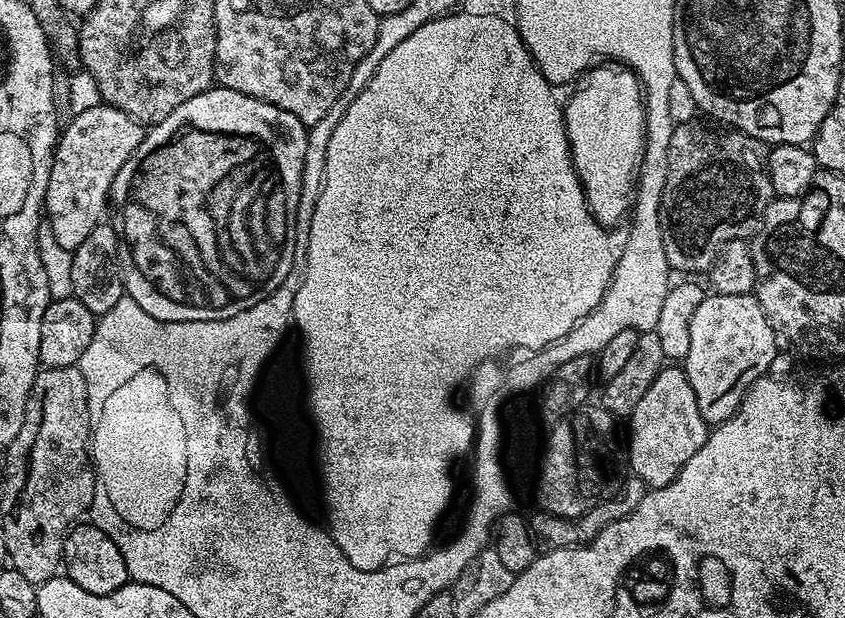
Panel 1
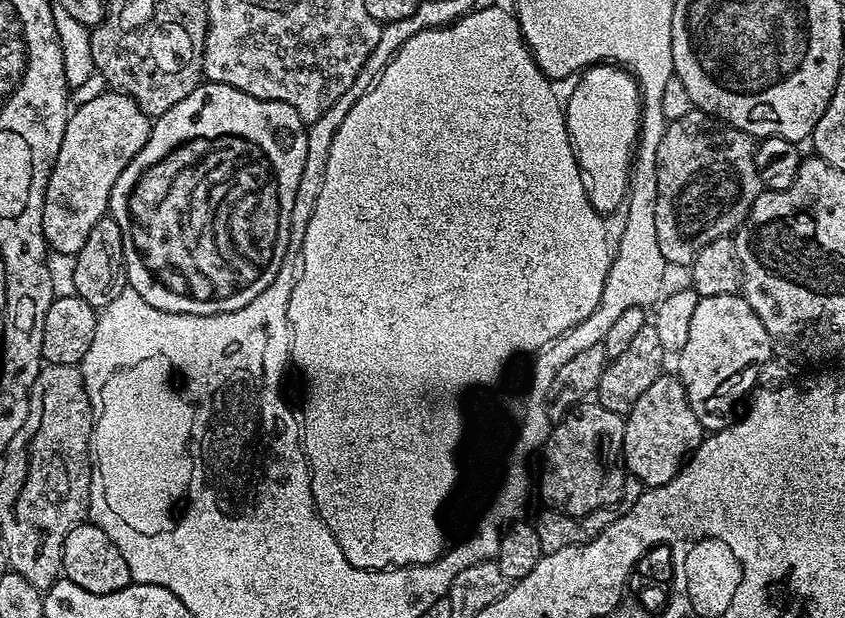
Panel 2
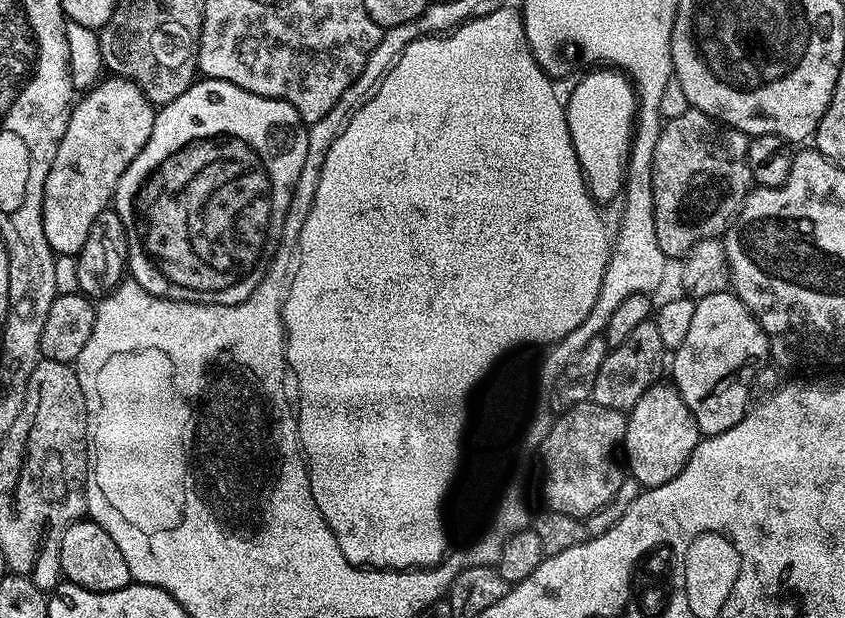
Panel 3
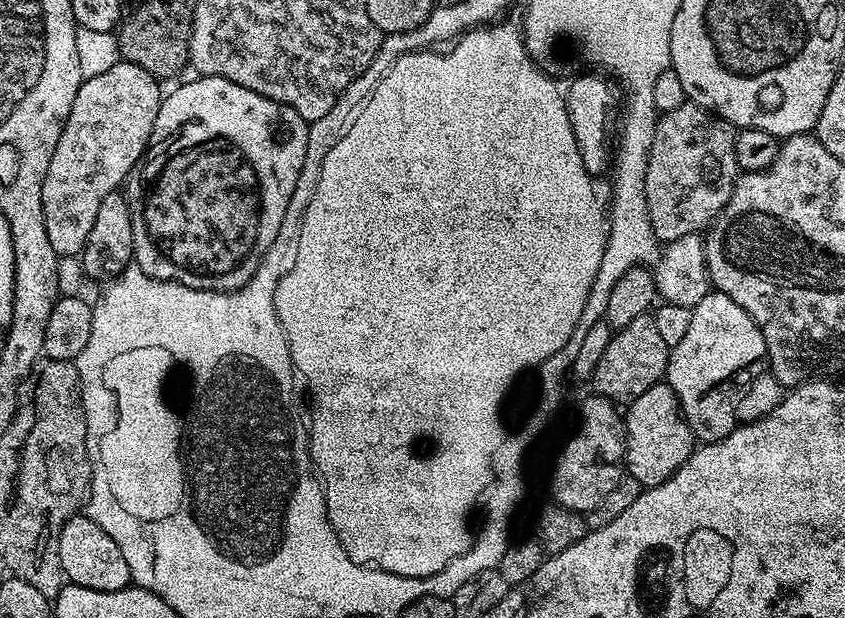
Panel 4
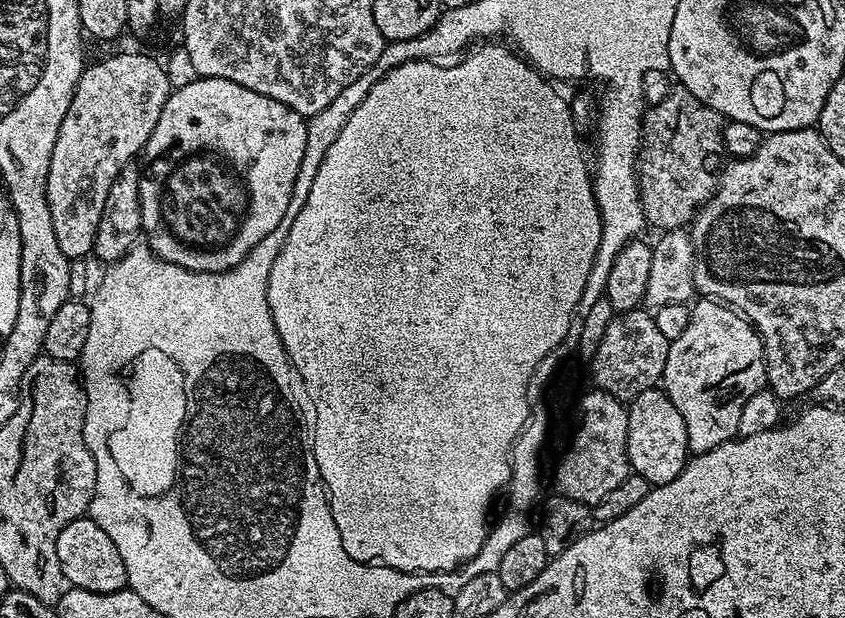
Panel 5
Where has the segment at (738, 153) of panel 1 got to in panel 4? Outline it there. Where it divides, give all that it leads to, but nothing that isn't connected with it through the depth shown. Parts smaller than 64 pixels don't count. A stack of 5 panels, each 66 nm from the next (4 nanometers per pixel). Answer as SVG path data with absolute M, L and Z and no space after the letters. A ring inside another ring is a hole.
M691 102L682 103L657 119L646 166L646 206L650 210L650 226L654 226L657 241L667 242L686 238L686 234L703 233L720 215L738 179L734 158L736 134L737 129L733 125Z

